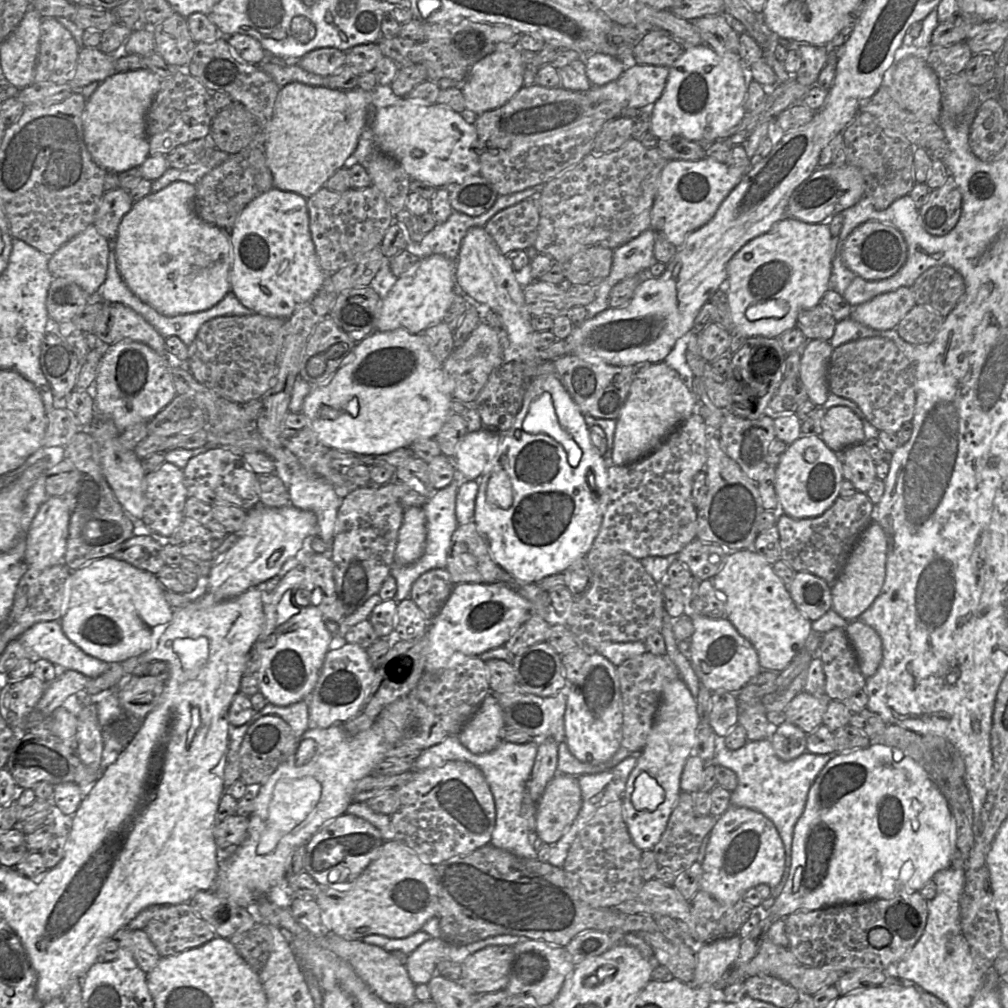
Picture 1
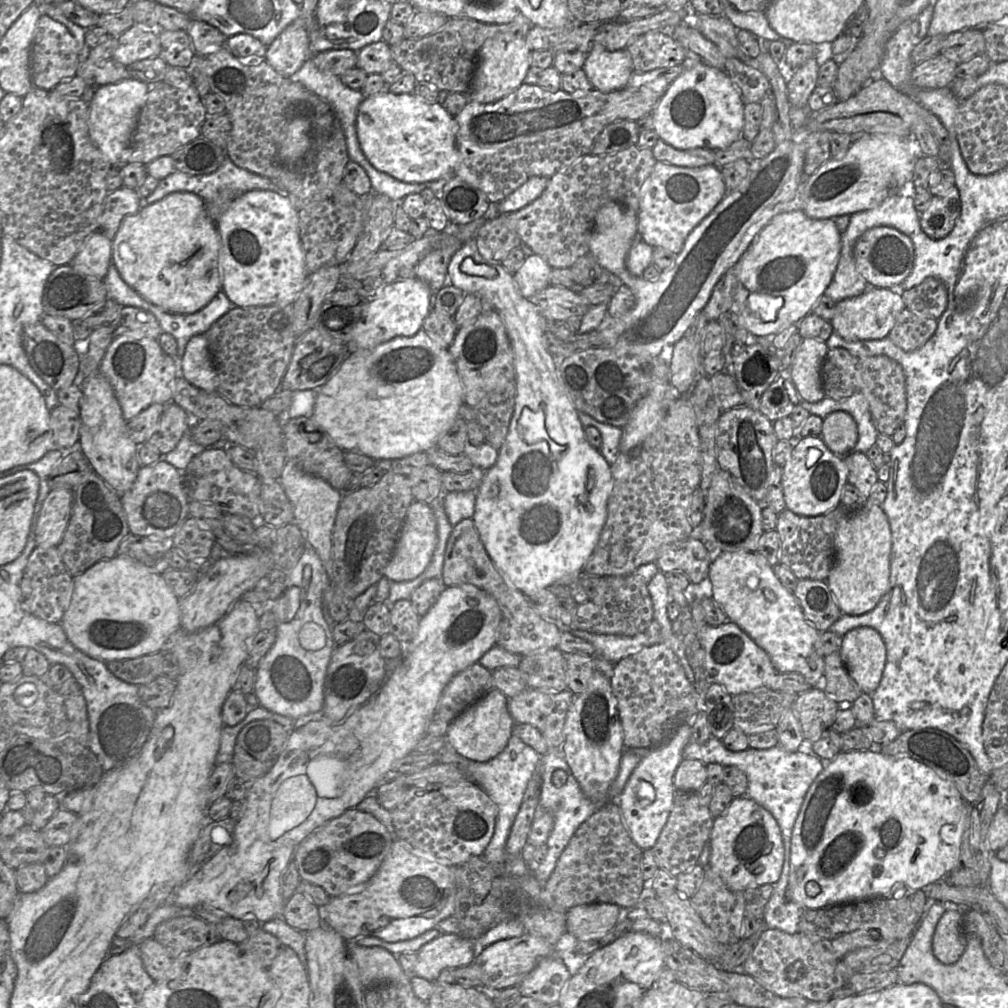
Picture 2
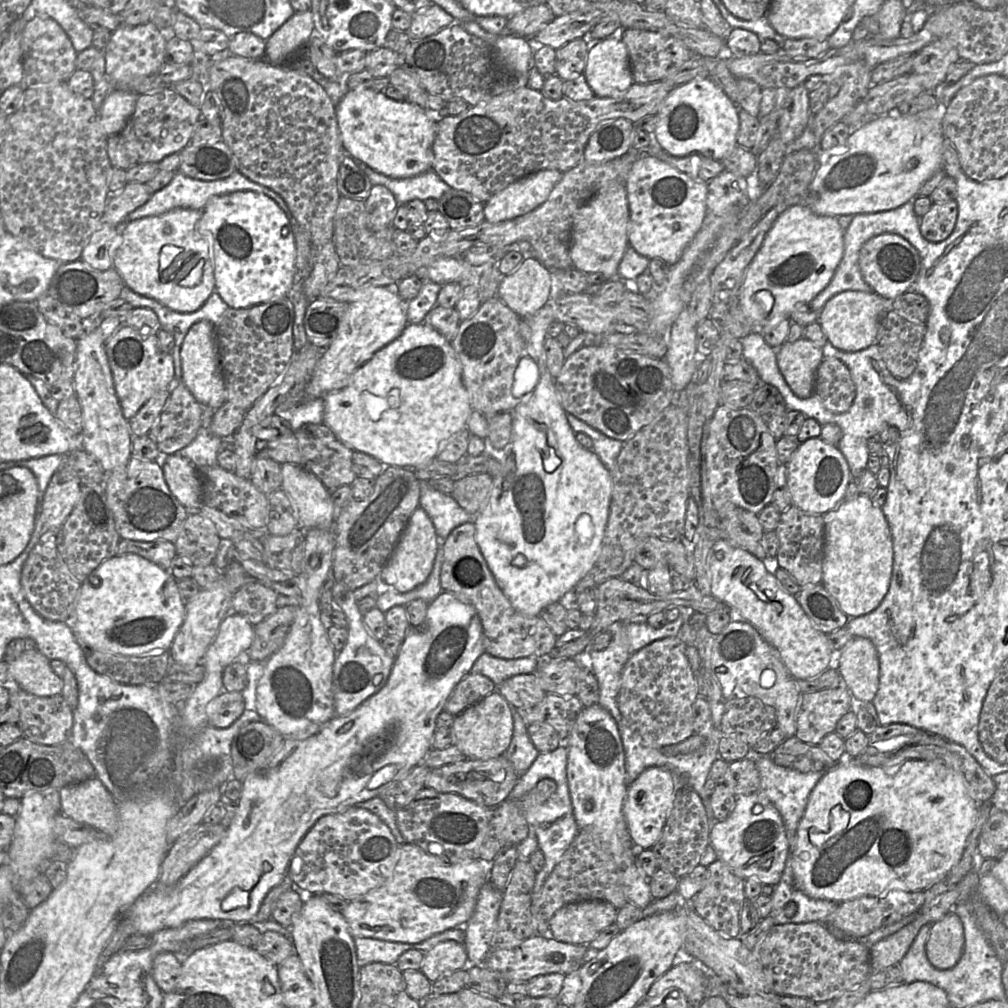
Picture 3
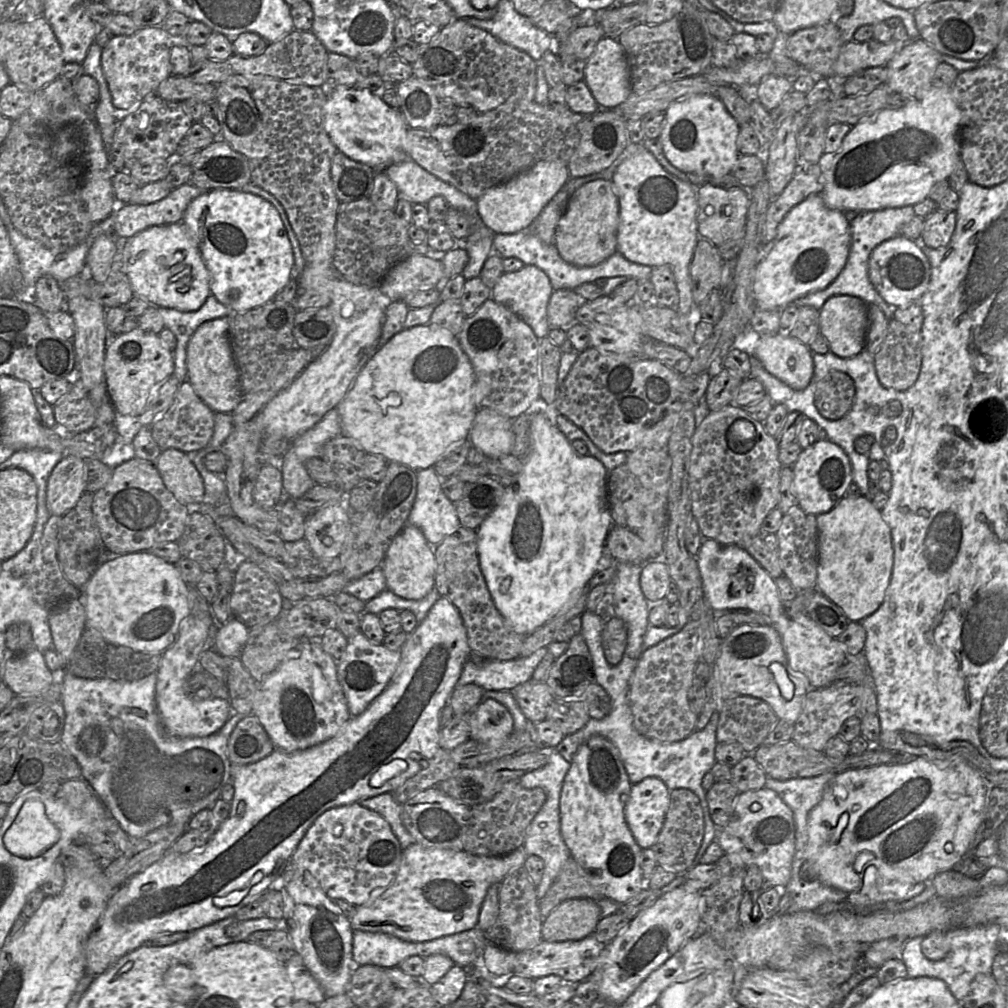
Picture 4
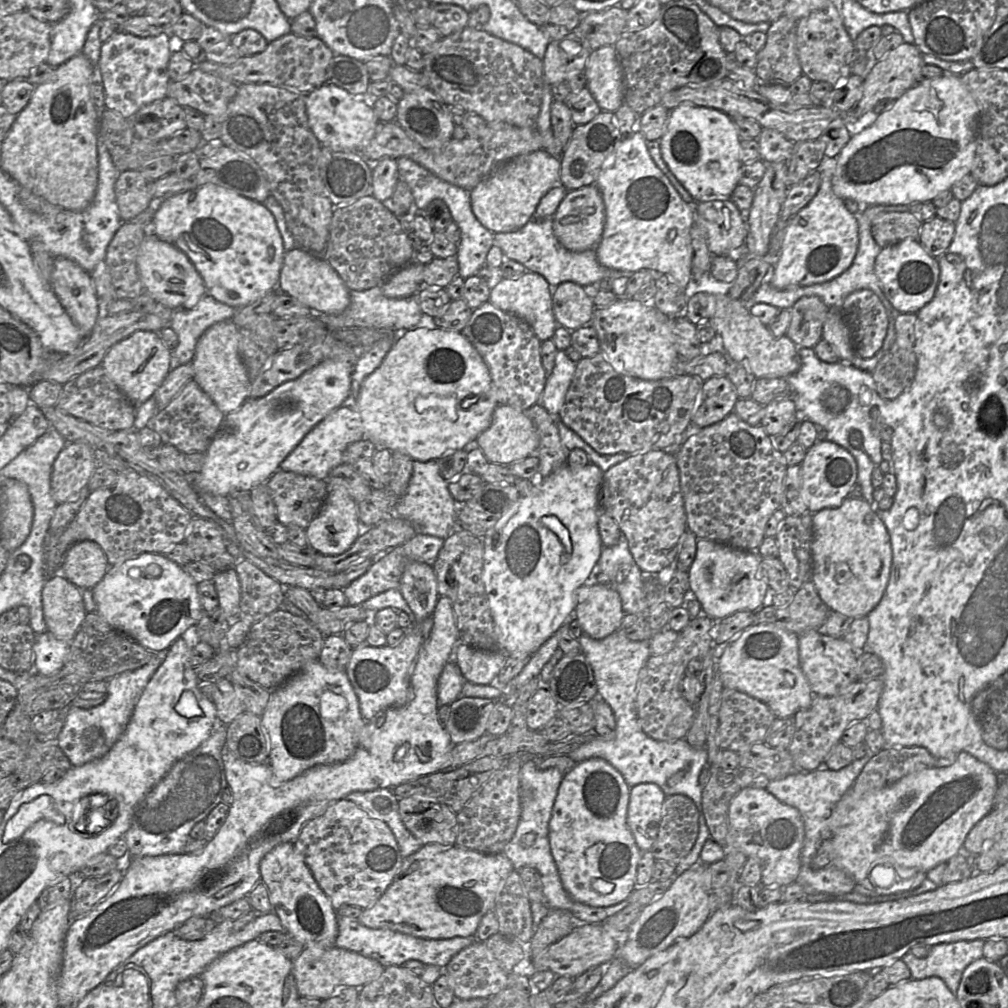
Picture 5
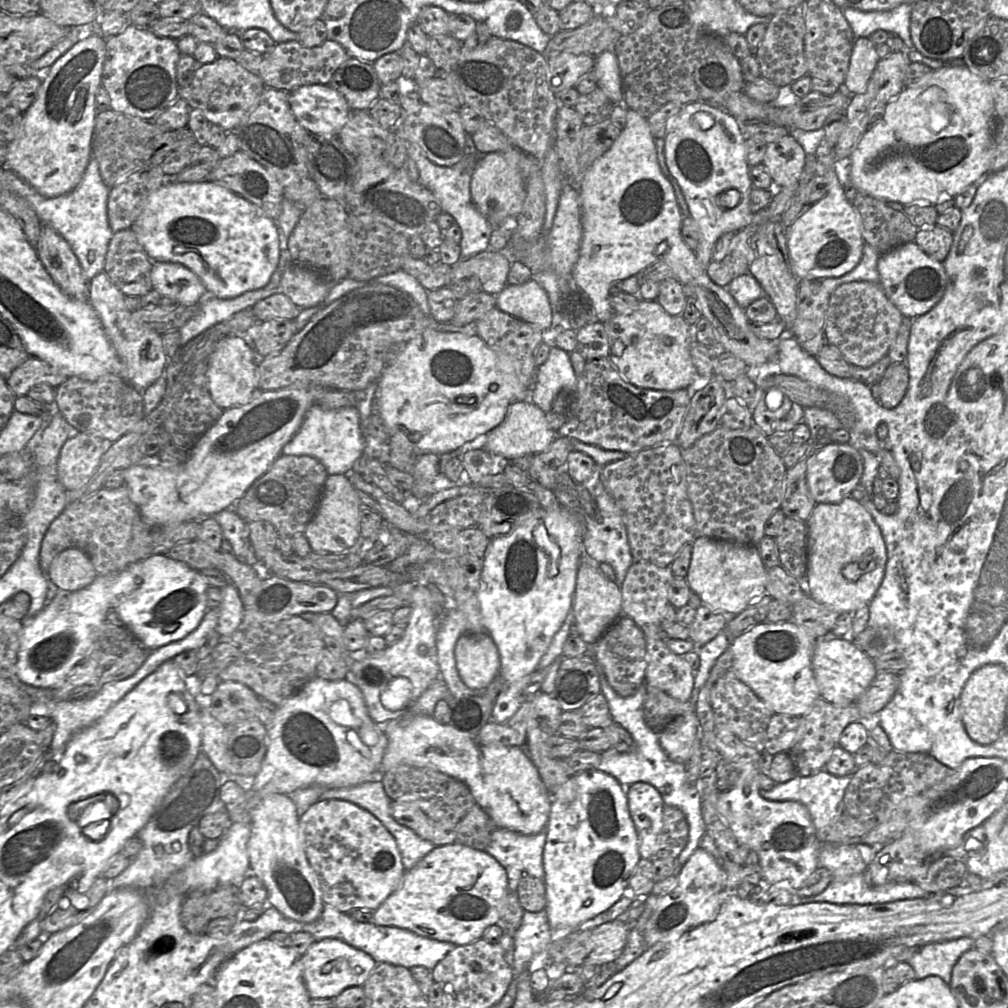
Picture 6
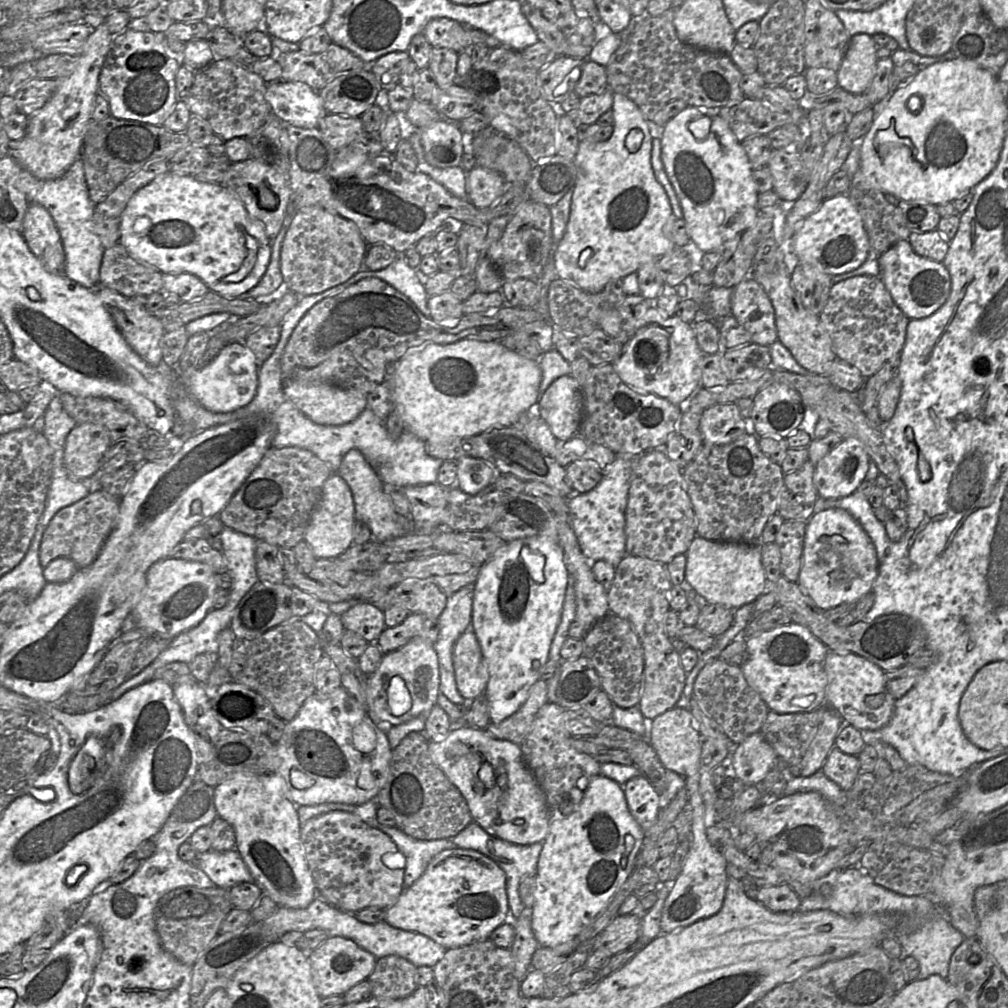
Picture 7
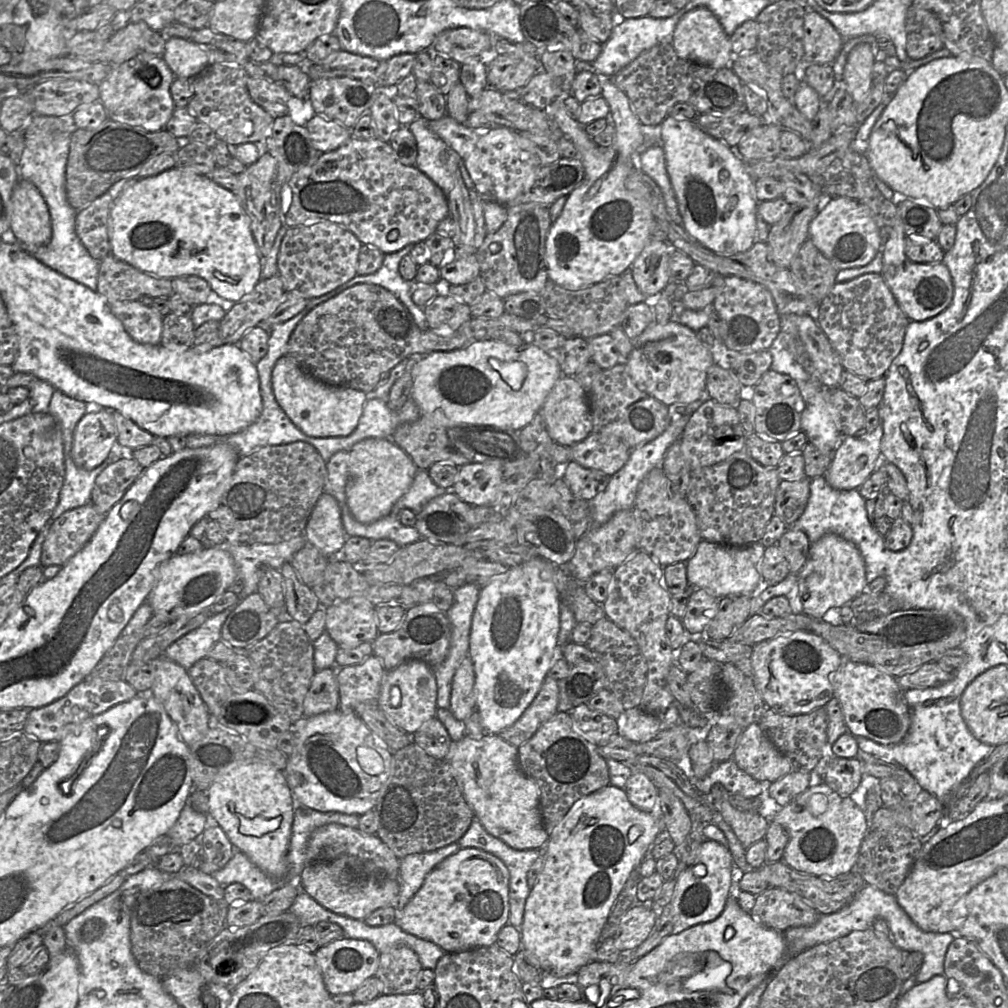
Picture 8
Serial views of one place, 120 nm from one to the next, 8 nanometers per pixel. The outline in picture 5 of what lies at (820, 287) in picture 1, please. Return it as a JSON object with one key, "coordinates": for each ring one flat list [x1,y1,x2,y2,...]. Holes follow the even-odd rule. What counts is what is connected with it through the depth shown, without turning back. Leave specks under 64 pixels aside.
{"coordinates":[[822,171,820,176,821,182,815,196,788,221,781,255,767,278,775,288,829,281,848,269,855,257,859,241,857,218,847,210,844,200,833,192,833,174]]}

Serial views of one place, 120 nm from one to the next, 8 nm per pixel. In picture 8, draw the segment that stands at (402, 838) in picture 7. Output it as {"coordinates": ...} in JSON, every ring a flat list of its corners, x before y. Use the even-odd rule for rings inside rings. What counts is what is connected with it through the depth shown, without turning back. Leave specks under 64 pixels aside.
{"coordinates":[[456,842,433,851,410,854,400,859,400,892,395,904,396,910,403,909,420,889,427,875,443,859,459,849,460,847]]}

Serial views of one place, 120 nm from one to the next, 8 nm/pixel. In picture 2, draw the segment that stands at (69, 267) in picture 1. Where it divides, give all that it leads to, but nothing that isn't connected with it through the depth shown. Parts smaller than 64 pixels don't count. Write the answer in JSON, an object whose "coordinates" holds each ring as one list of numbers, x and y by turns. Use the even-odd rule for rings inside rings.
{"coordinates":[[95,231,69,265,86,275,104,280,111,263,111,250,112,240,100,231]]}

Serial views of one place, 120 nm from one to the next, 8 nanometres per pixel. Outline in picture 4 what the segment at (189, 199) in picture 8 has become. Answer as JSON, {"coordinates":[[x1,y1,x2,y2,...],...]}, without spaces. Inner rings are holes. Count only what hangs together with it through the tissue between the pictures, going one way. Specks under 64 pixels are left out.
{"coordinates":[[240,189,205,191,190,202,181,222,195,240,210,274,210,292,233,313,263,305,284,288,292,277,293,249,277,209,264,198]]}

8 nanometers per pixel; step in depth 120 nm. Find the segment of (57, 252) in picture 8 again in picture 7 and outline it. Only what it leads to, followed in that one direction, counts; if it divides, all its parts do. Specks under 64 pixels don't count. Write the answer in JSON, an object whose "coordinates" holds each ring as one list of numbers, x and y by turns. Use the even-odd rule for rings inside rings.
{"coordinates":[[77,159,64,175,51,180,39,179,22,168,17,187,25,193,30,203,45,207,54,219,65,252,63,274,86,288,97,286,105,248,94,231,93,214,96,204,89,197,82,161]]}

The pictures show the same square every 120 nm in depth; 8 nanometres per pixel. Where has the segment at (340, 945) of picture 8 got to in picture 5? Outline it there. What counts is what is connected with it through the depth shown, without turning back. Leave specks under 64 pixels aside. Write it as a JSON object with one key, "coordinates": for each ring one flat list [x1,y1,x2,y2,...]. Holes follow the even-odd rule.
{"coordinates":[[333,946,328,949,304,949,293,960,293,974,301,997,326,1000,344,987,361,988,376,980,384,971,383,965,373,958]]}

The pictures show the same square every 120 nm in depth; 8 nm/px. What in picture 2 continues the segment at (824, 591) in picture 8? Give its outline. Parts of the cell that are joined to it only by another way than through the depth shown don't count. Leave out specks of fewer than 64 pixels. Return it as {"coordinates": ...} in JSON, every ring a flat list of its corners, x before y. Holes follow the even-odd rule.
{"coordinates":[[861,501,856,507,848,509,838,523,834,535,834,563,826,583,842,614,862,615,876,607,889,586,891,560,891,529,888,518,880,505]]}

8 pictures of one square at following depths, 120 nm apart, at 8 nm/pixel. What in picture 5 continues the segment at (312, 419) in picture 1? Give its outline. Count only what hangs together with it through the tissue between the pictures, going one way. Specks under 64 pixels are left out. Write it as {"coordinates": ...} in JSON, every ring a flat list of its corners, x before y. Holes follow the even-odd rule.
{"coordinates":[[415,327,402,331,395,339,390,351,381,365,363,381,355,407,359,411,366,438,373,441,378,448,387,448,391,452,401,452,410,456,414,461,426,462,439,460,446,454,463,449,469,442,475,440,492,423,493,413,498,403,492,397,492,381,487,364,462,332,442,329,439,327]]}

